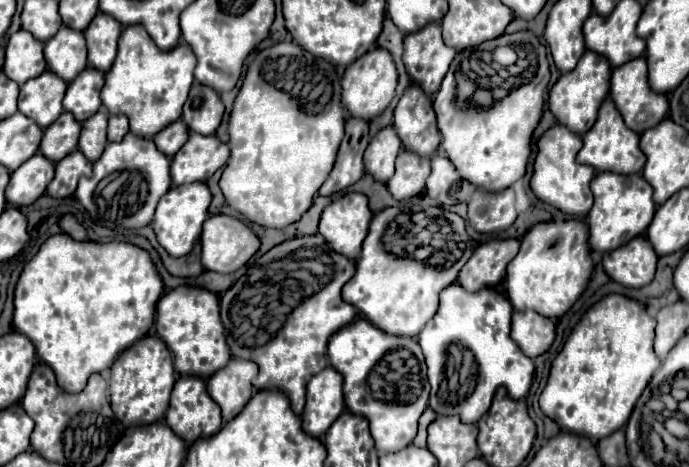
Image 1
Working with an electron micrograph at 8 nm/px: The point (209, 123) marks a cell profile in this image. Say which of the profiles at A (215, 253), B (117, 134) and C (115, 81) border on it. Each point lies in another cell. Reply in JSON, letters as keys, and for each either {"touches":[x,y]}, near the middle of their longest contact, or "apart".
{"A":"apart","B":"apart","C":{"touches":[186,99]}}

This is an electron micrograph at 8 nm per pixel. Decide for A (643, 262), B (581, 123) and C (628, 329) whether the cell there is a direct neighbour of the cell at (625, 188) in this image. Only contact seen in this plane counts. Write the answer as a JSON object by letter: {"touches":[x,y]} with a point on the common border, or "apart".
{"A":{"touches":[623,244]},"B":"apart","C":"apart"}

